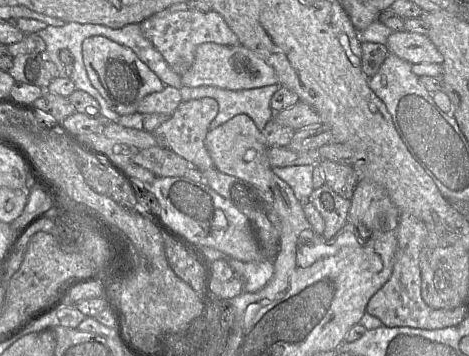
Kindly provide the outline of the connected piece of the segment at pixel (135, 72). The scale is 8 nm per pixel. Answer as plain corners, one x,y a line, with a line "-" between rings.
91,36
82,43
82,55
88,78
119,116
137,112
138,105
147,95
160,92
165,84
128,47
104,36

